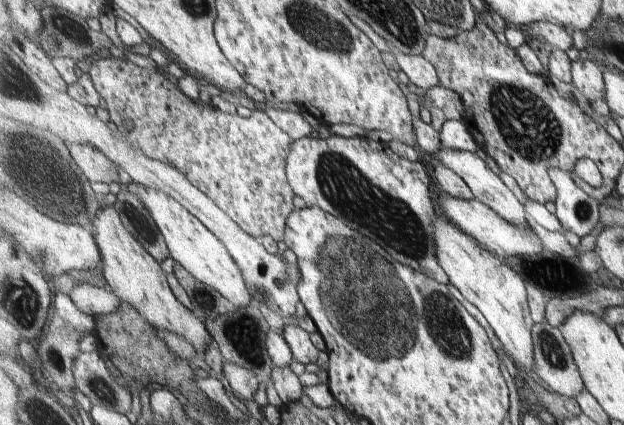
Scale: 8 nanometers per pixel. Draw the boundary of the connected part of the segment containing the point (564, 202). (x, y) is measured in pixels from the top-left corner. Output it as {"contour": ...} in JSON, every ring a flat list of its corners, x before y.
{"contour":[[551,168,549,176,557,188,556,216,565,228,581,238,595,235,601,224,599,210,602,202,589,196,567,170]]}

